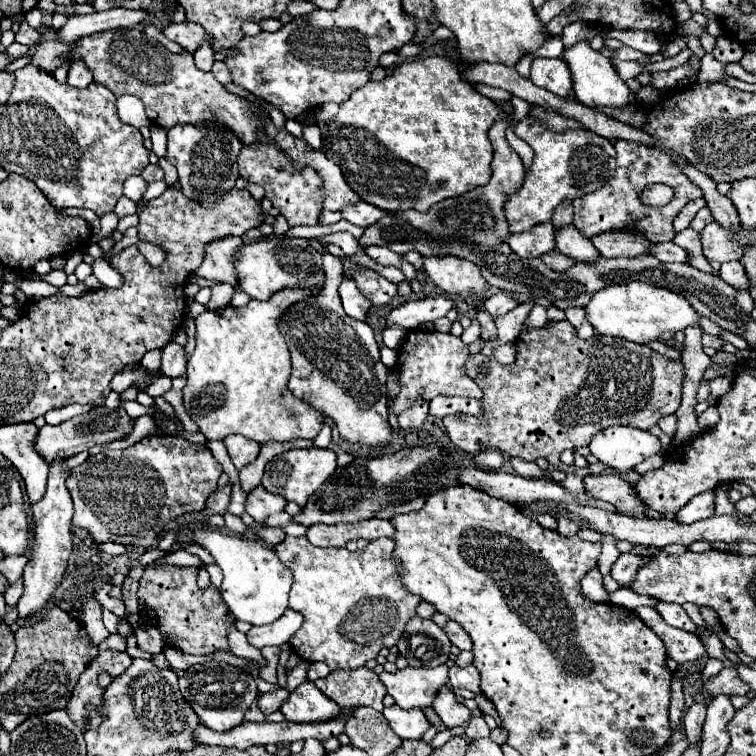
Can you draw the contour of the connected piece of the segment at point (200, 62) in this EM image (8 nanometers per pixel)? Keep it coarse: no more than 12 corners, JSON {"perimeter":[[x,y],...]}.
{"perimeter":[[202,45],[194,53],[194,63],[200,71],[210,71],[214,51]]}

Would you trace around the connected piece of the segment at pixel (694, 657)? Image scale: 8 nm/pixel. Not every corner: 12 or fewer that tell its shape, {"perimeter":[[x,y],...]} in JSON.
{"perimeter":[[654,607],[636,615],[676,663],[708,657],[698,635],[670,627]]}

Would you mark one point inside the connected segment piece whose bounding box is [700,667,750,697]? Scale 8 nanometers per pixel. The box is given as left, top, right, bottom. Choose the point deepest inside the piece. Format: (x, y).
(727, 682)

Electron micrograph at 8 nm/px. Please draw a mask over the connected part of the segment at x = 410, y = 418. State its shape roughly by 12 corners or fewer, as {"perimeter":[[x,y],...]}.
{"perimeter":[[418,397],[398,415],[400,427],[418,429],[430,401]]}

